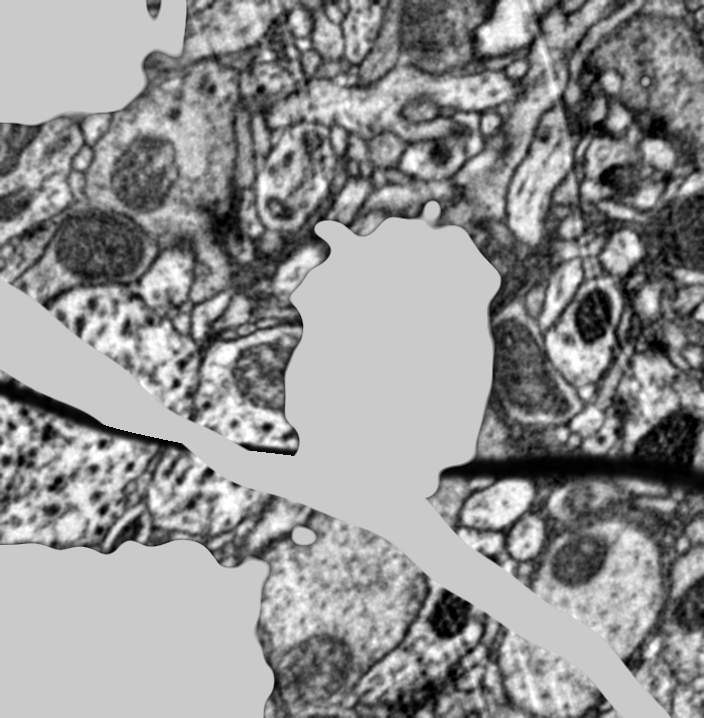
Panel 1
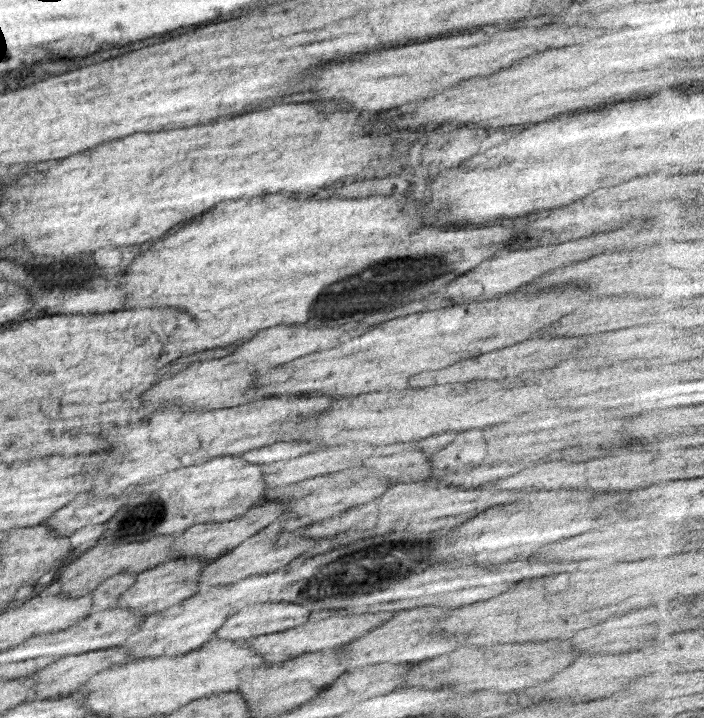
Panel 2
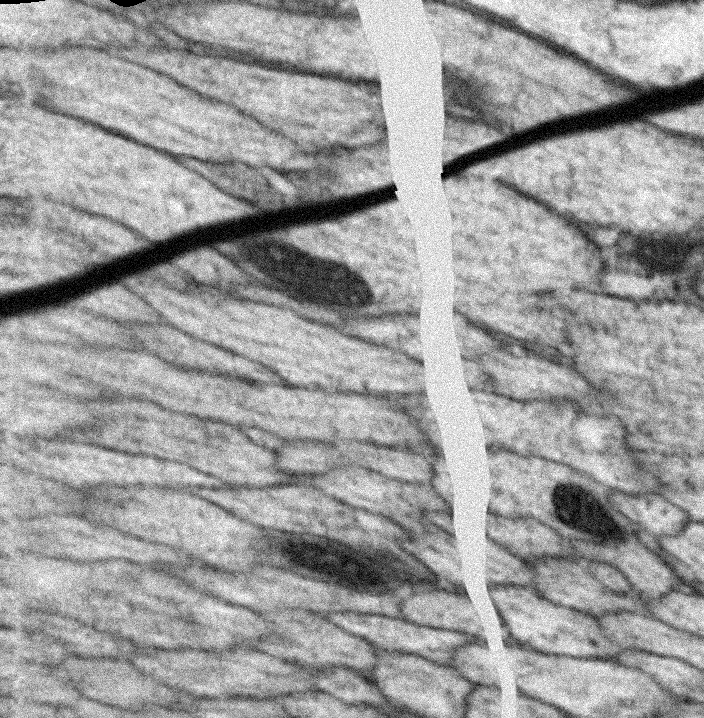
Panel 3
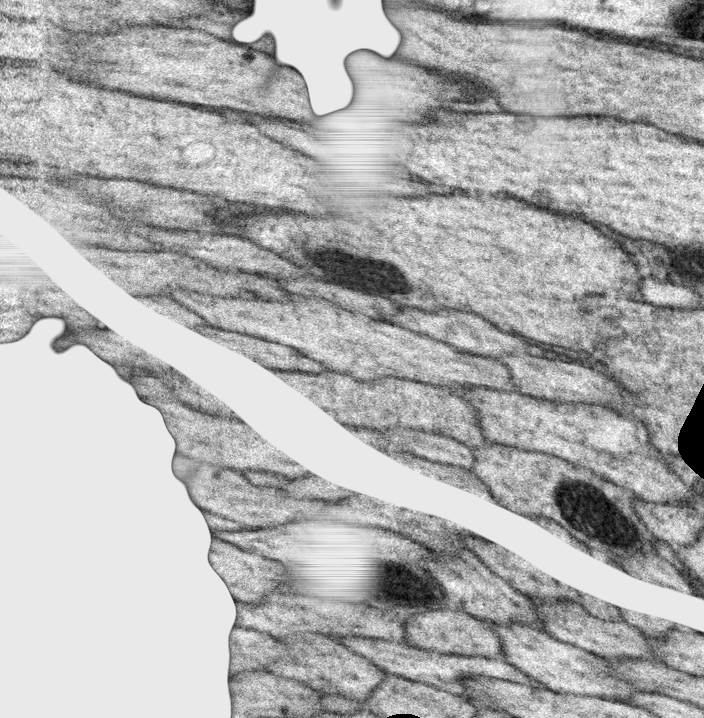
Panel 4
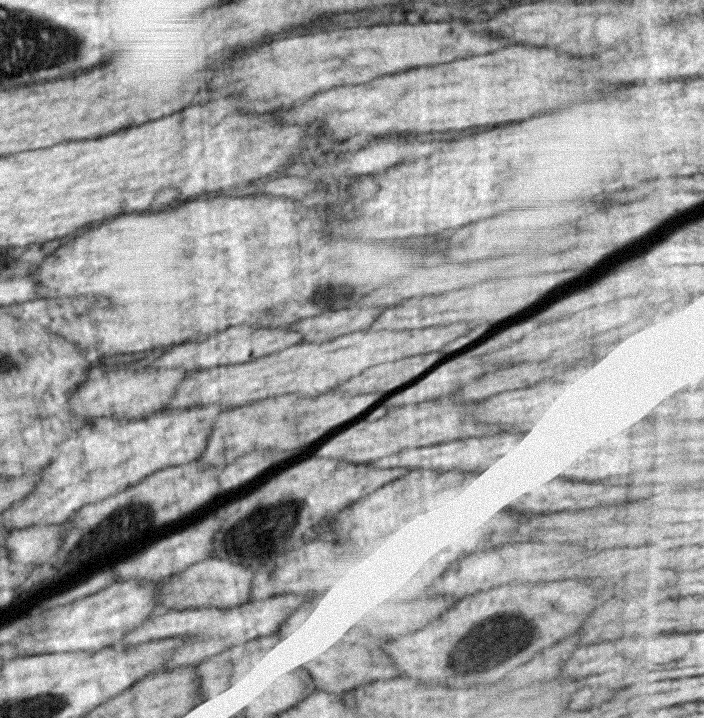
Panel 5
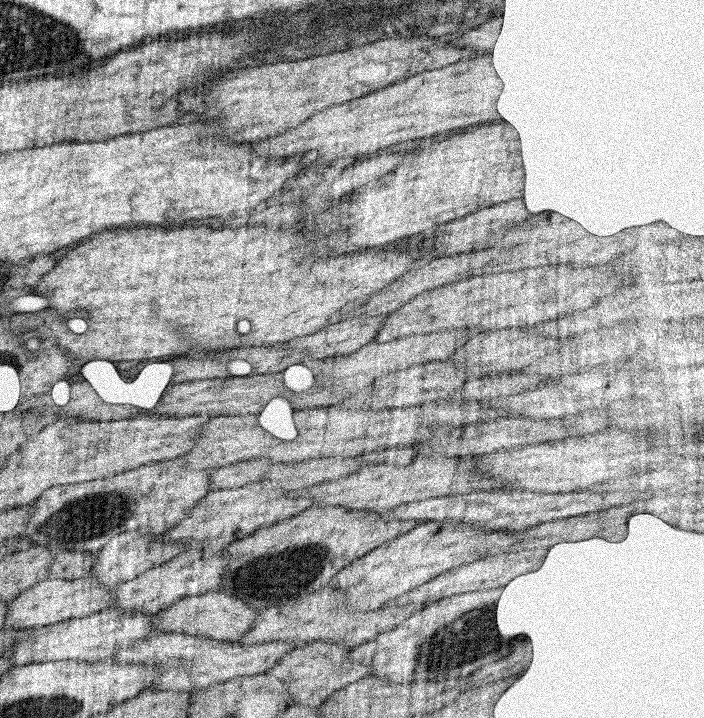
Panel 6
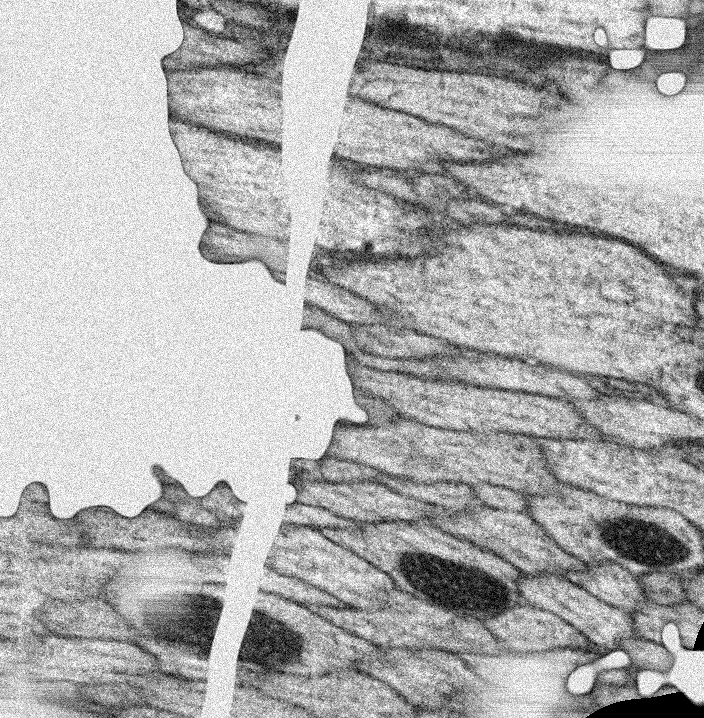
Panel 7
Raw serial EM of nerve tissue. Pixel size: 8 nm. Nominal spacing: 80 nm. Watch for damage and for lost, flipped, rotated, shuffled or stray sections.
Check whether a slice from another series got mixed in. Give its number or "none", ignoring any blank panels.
1

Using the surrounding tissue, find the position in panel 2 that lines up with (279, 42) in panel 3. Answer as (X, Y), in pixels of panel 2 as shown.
(405, 18)

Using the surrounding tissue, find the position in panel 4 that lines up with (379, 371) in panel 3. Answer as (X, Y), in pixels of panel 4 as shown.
(412, 354)

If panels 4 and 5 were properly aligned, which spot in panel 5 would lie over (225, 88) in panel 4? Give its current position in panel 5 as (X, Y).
(500, 102)

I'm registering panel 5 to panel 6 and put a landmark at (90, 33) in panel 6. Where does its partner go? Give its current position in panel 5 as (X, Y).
(96, 36)

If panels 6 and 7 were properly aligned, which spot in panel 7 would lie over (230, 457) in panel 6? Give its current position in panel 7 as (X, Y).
(489, 474)

